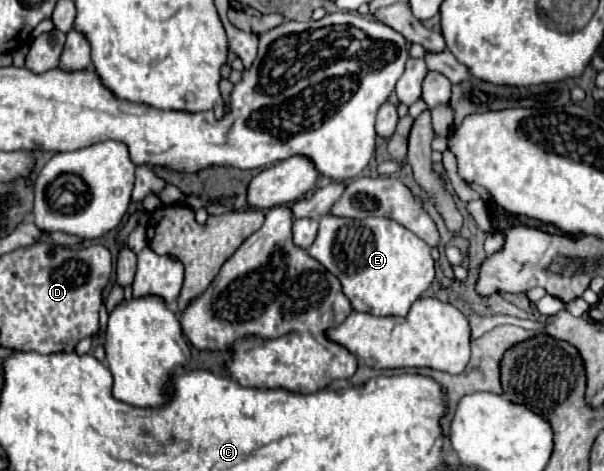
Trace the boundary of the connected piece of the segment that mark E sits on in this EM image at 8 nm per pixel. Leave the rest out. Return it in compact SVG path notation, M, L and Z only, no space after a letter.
M325 215L319 219L319 233L307 253L327 271L339 277L343 293L355 311L375 317L405 317L411 305L435 279L431 247L415 233L387 217L343 219Z

